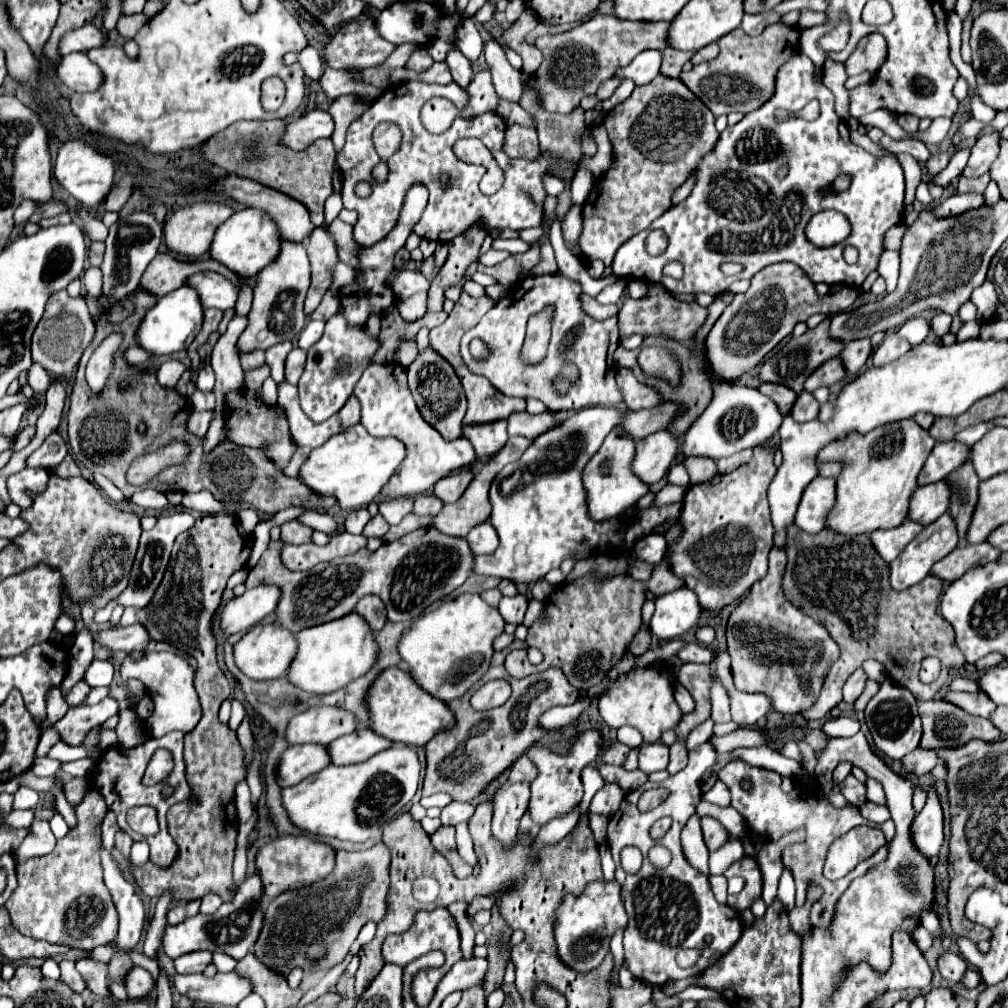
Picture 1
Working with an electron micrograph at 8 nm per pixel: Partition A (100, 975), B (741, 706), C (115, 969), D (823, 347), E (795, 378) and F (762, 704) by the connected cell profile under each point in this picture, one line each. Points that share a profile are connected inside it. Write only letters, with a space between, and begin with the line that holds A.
A
B F
C
D E

